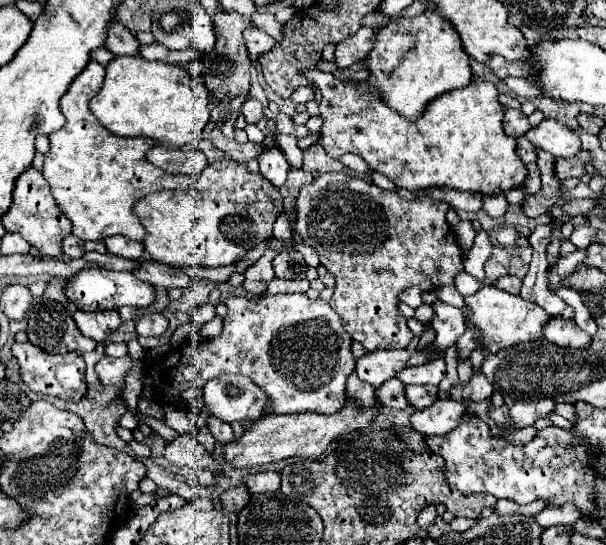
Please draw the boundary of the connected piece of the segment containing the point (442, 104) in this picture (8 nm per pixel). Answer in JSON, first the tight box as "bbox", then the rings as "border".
{"bbox":[308,70,526,194],"border":[[[312,70],[308,78],[322,90],[320,112],[324,124],[320,128],[320,144],[326,154],[332,158],[340,158],[342,154],[358,154],[362,156],[372,170],[386,174],[398,188],[406,188],[416,192],[420,188],[440,186],[454,190],[468,190],[476,194],[502,194],[510,188],[520,188],[526,178],[526,166],[520,162],[516,154],[516,138],[510,138],[502,130],[504,106],[498,102],[498,90],[492,82],[472,80],[468,86],[436,96],[434,102],[428,102],[420,120],[412,122],[404,116],[390,110],[380,94],[368,92],[364,82],[350,84],[334,78],[330,72]]]}

